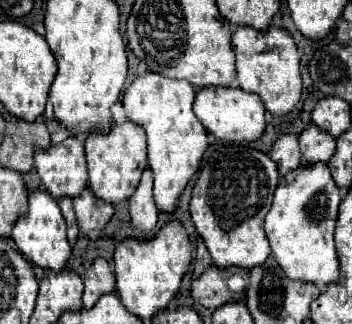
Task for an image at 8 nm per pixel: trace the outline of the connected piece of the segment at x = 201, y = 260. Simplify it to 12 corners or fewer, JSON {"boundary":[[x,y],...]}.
{"boundary":[[197,238],[193,278],[199,278],[209,266],[211,256],[201,238]]}

